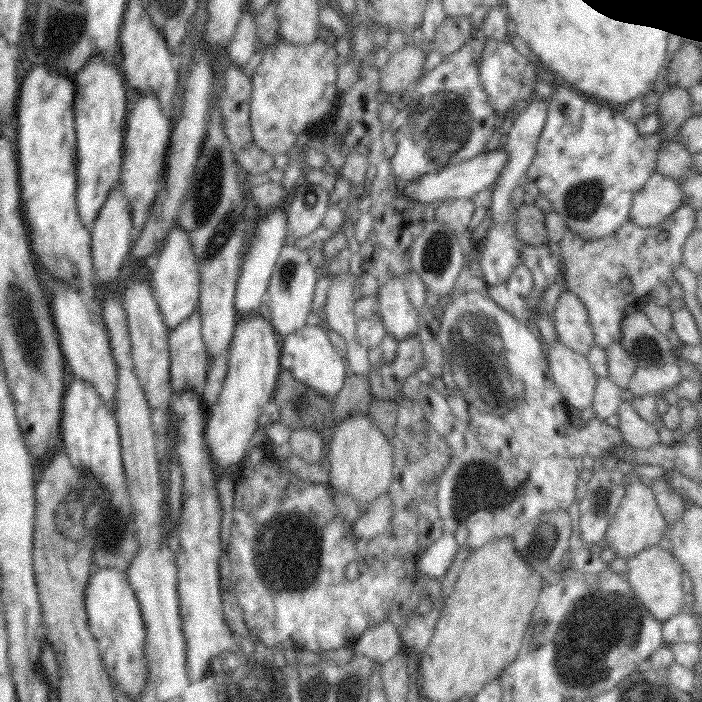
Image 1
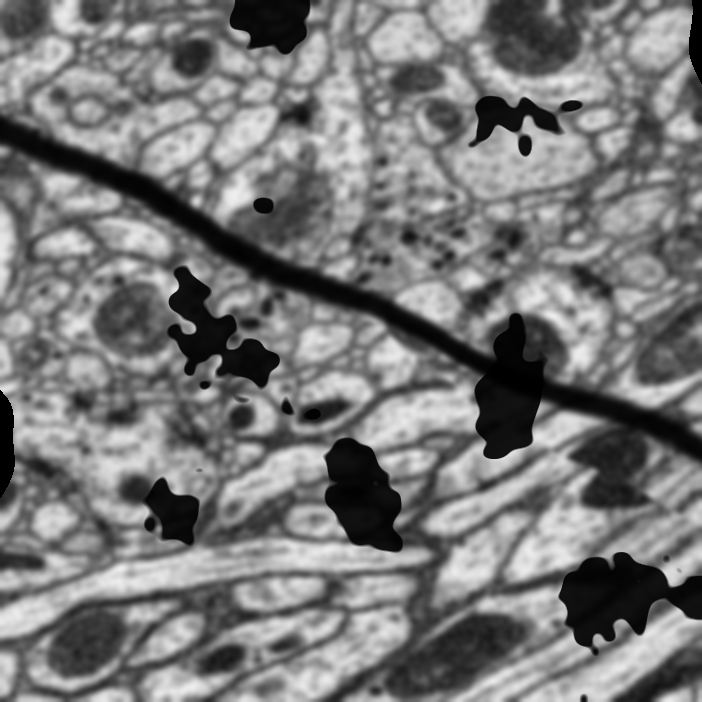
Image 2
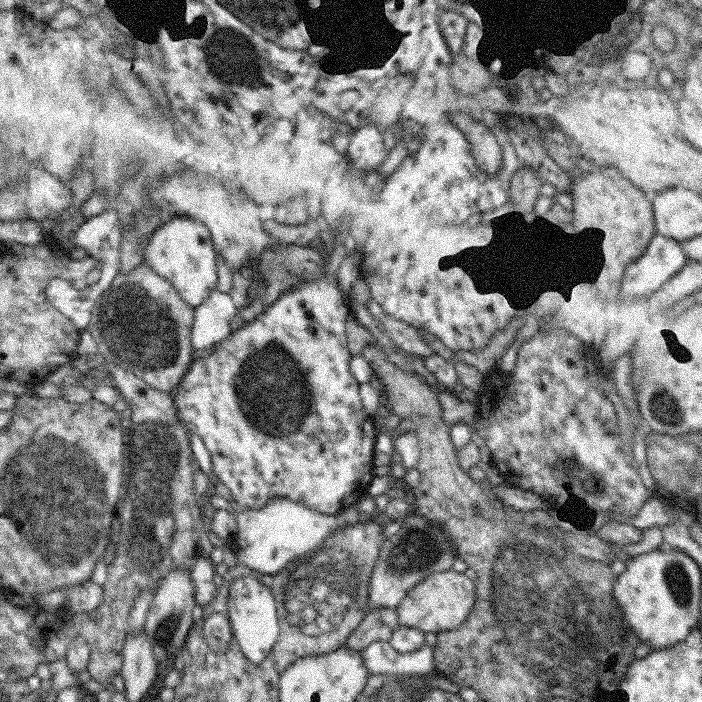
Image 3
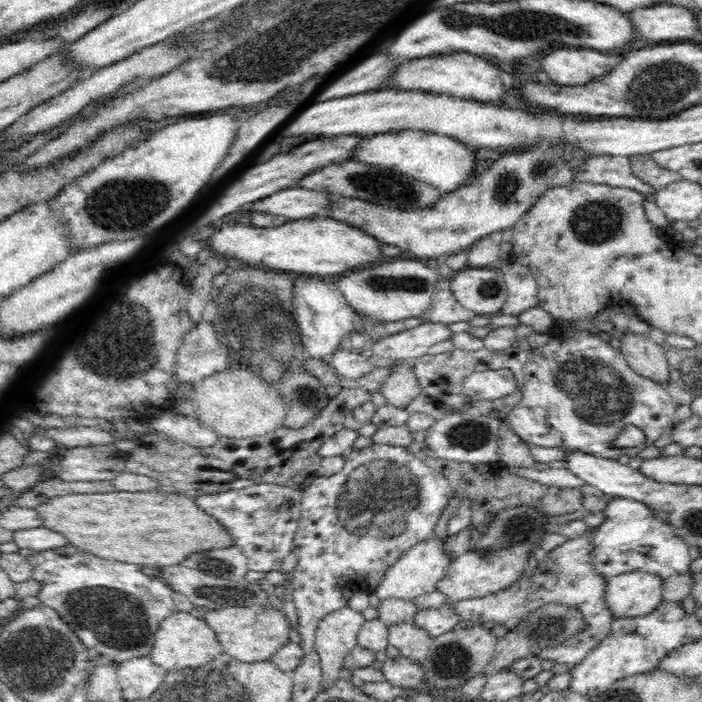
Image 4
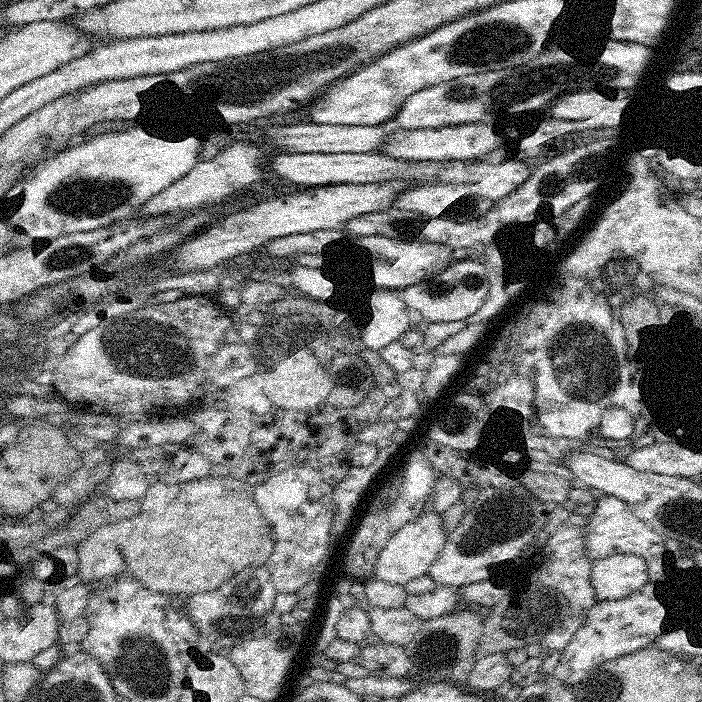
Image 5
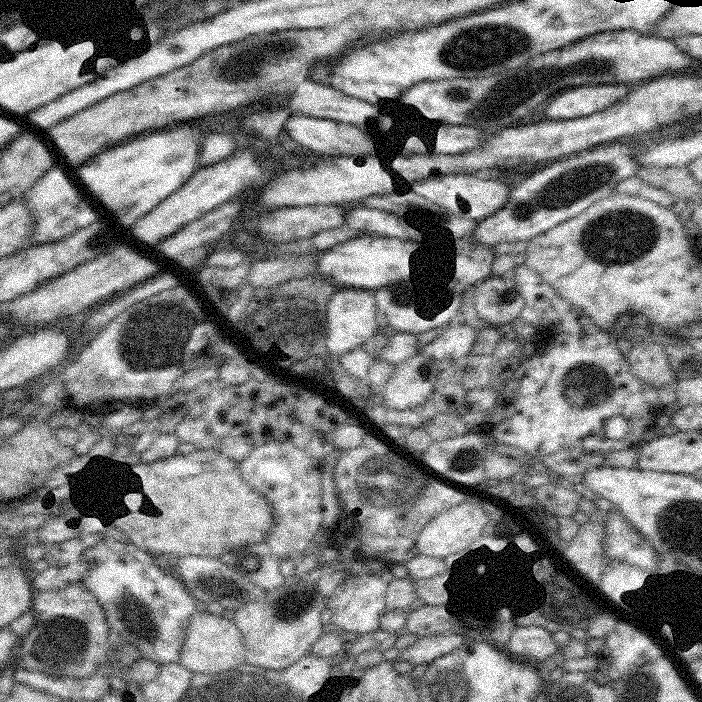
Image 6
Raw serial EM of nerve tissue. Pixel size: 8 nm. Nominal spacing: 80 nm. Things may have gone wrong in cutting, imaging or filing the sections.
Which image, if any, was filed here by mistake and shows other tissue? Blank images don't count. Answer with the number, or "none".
3

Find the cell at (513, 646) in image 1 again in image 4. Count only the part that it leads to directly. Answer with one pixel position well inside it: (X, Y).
(140, 528)

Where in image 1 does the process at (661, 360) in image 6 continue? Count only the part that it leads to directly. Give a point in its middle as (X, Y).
(402, 71)

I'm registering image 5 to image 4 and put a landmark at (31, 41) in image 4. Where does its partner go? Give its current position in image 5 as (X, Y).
(13, 18)

